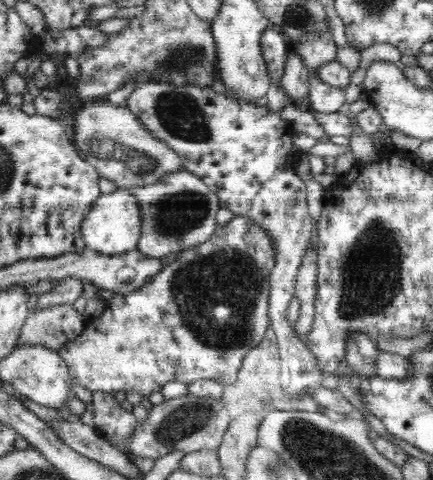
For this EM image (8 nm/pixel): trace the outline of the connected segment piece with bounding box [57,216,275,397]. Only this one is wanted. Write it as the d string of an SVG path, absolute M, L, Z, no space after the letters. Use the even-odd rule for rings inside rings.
M235 216L227 224L218 224L214 234L206 242L184 249L178 253L178 258L174 262L163 266L155 275L151 276L140 288L133 290L127 295L118 293L109 301L105 301L105 309L98 317L87 320L84 332L61 346L57 353L68 365L70 381L74 386L80 385L88 388L92 393L96 391L106 391L113 396L123 390L124 393L138 393L142 396L149 396L153 392L158 392L163 384L176 379L178 382L188 384L193 380L201 378L216 380L222 384L229 385L236 382L236 376L242 366L244 356L251 348L256 348L266 334L271 322L269 321L269 296L271 288L269 276L275 263L275 252L269 234L253 220L245 216Z

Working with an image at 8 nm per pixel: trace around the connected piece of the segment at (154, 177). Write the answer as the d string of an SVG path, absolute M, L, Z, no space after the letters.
M106 99L96 100L76 110L72 114L72 120L74 120L74 146L78 154L96 168L100 177L114 181L120 189L127 190L129 186L147 185L159 181L164 173L185 170L184 160L172 152L165 142L154 138L145 130L138 117L128 107L114 105Z

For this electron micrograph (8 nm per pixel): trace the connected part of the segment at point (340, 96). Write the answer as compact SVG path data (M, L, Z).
M310 72L310 90L307 104L310 111L333 113L347 107L345 88L332 88L320 80L314 72Z

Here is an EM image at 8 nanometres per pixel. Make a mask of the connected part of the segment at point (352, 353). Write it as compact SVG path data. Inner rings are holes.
M354 332L346 340L345 364L350 366L353 374L368 378L368 376L378 376L374 360L380 354L380 350L367 334Z

